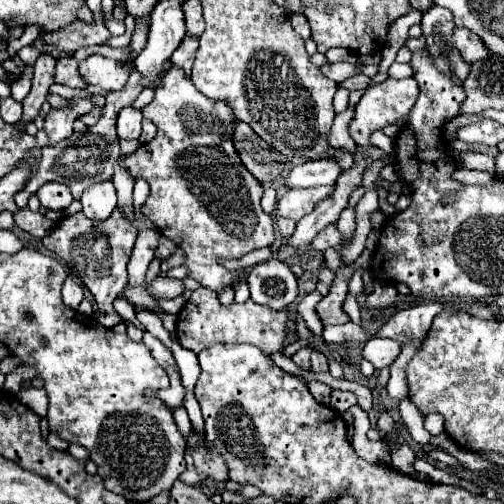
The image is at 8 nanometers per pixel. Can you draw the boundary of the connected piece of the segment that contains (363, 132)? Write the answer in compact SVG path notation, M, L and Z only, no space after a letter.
M407 77L407 79L387 79L387 81L375 85L375 87L369 87L365 91L365 95L361 97L361 101L355 105L355 117L349 123L349 135L355 139L355 143L359 147L365 147L365 157L377 159L381 155L381 149L375 147L375 145L371 145L369 135L375 129L383 129L389 123L403 121L409 115L411 107L415 105L417 95L419 95L419 87L417 87L415 79L411 79L411 77Z

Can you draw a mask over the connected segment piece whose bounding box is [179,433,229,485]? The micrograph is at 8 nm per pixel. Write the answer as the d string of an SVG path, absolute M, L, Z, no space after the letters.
M191 433L187 439L187 449L185 449L185 461L187 469L179 475L179 481L187 485L197 485L201 479L213 479L213 481L227 481L227 469L225 461L221 455L213 449L207 449L205 443L199 449L197 447L197 433Z

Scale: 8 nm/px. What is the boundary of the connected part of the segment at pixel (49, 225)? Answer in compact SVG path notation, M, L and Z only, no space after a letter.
M19 209L15 215L13 215L13 219L15 219L15 225L17 227L21 227L23 231L27 231L27 233L31 233L33 237L45 237L53 227L55 227L55 223L49 219L49 217L45 217L43 213L39 213L39 211L31 211L31 209Z

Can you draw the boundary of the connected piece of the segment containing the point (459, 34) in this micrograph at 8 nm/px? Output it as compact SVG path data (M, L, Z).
M455 27L453 29L453 45L457 47L457 51L461 53L461 57L467 63L485 59L489 55L489 51L485 49L485 45L481 43L481 39L477 35L473 35L471 31L463 29L463 27Z

